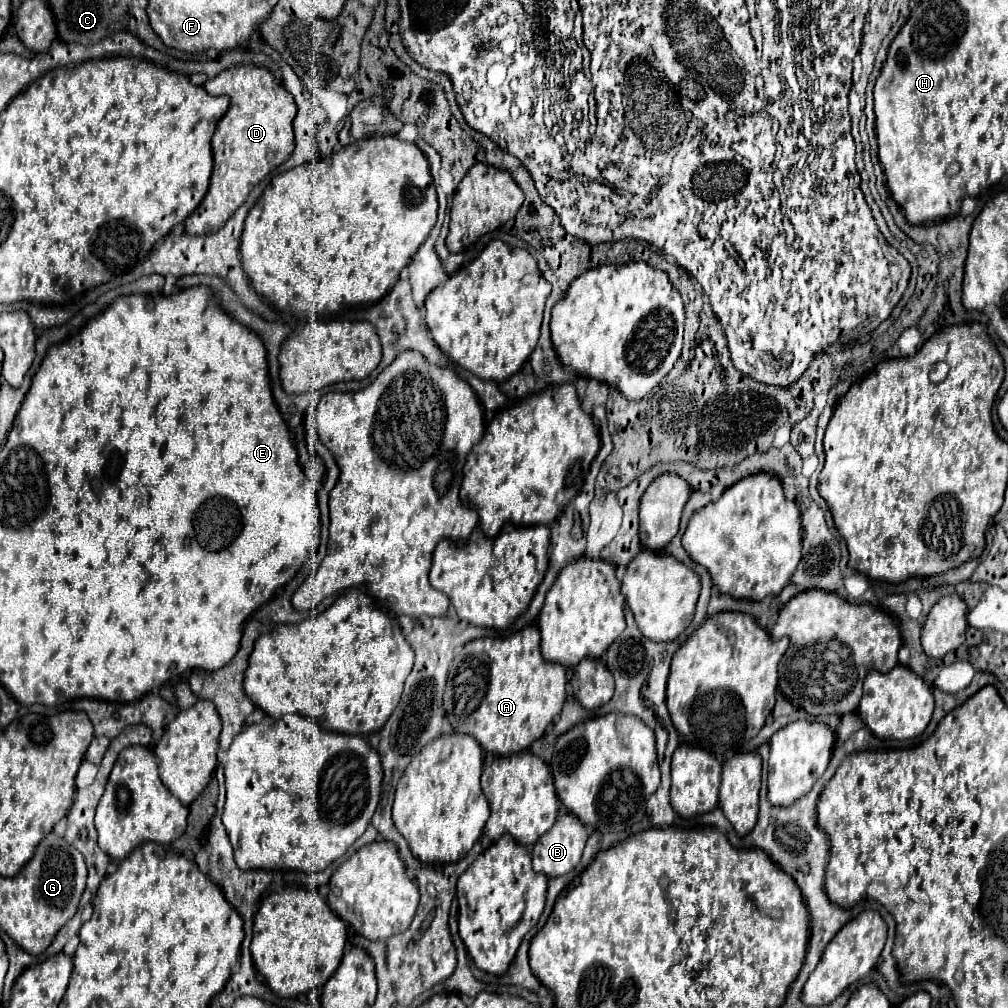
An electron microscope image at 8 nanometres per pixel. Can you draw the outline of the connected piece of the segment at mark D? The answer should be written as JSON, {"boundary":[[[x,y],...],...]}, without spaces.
{"boundary":[[[248,64],[234,66],[208,80],[204,88],[210,96],[228,96],[230,106],[212,136],[214,170],[210,188],[202,204],[184,222],[184,232],[190,236],[218,232],[218,228],[222,228],[224,222],[244,204],[250,190],[294,152],[292,120],[296,116],[296,104],[290,92],[276,84],[266,68]]]}

